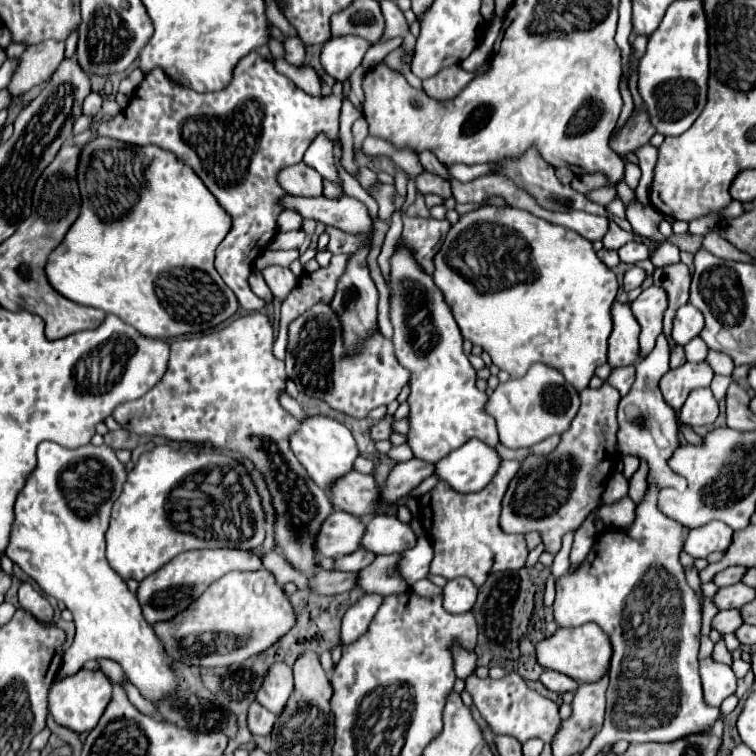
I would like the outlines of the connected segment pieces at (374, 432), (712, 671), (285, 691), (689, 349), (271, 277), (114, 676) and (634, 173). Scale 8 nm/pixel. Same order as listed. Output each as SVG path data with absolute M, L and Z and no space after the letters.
M386 415L380 423L374 423L374 425L370 427L370 439L374 439L374 441L388 439L388 437L392 435L390 427L392 427L392 417L390 417L390 415Z
M712 657L700 661L700 677L706 705L720 707L722 701L736 693L736 675L730 665L716 663Z
M272 663L272 667L266 671L262 679L262 687L256 693L256 701L274 715L278 715L284 709L292 689L292 669L286 663Z
M694 337L690 343L684 345L684 351L686 351L686 361L704 361L708 347L706 343L702 343L700 337Z
M268 265L262 271L268 287L272 289L272 295L278 299L284 299L294 287L296 287L296 277L292 275L292 271L288 267L280 267L280 265Z
M98 659L98 663L100 663L100 665L102 665L102 669L110 675L110 679L112 679L112 681L122 683L124 673L122 673L122 667L120 667L120 665L116 665L114 661L108 661L108 659Z
M626 161L626 173L624 173L624 179L626 179L626 183L628 183L632 189L636 189L636 185L638 185L638 181L640 181L640 167L638 167L636 163Z

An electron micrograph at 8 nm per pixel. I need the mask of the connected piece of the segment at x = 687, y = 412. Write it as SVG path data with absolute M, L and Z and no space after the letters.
M702 387L702 389L694 389L682 411L680 411L680 419L684 425L696 427L696 425L712 425L718 417L718 401L714 399L710 387Z

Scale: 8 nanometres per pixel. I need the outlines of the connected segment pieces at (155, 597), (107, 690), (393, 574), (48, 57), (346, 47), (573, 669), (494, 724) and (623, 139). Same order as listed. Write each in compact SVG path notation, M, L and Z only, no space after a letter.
M242 549L186 551L182 555L176 555L174 561L166 563L166 567L154 571L154 575L148 575L144 581L140 581L136 597L142 607L142 615L148 623L168 621L176 617L180 611L184 611L212 581L220 579L222 575L230 571L256 571L260 567L262 561L252 551L242 551Z
M78 671L76 675L52 683L48 691L48 713L52 715L56 725L68 727L76 733L84 733L98 723L106 705L110 703L110 697L112 697L112 685L102 671Z
M400 555L374 557L374 563L370 563L370 567L364 567L358 573L358 587L364 589L366 593L380 593L380 595L406 591L406 583L402 581L396 569L398 559Z
M42 41L40 45L28 47L20 55L20 63L8 83L10 97L24 95L32 87L48 81L54 73L54 69L64 59L64 43L62 41Z
M358 35L332 37L322 47L322 67L336 81L346 81L360 65L370 43Z
M586 623L576 629L558 627L550 637L536 643L536 661L544 669L558 671L562 675L568 675L568 677L580 681L580 683L592 683L592 681L598 681L608 671L610 639L594 623Z
M508 673L504 679L478 679L476 675L472 675L466 679L466 691L472 695L476 709L494 735L510 735L520 743L526 743L534 737L542 739L544 743L552 743L554 735L558 733L558 705L538 691L530 689L526 681L516 673Z
M646 111L632 113L630 121L620 131L620 135L610 143L610 147L618 155L624 157L626 153L636 151L640 145L646 145L654 133L656 133L656 129L650 125L650 119L648 119L648 113Z

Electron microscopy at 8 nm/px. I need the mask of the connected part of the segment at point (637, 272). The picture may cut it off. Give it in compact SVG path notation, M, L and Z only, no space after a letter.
M632 265L632 267L626 271L626 275L624 275L624 289L626 289L626 291L636 289L636 287L642 285L644 279L646 279L646 271L640 269L640 267L636 267L636 265Z

